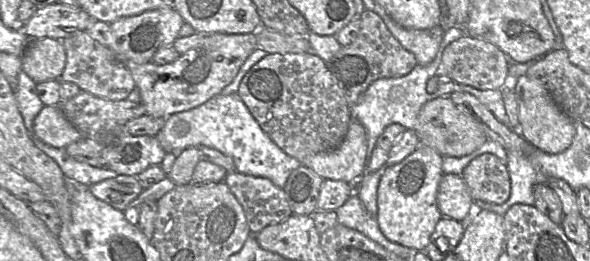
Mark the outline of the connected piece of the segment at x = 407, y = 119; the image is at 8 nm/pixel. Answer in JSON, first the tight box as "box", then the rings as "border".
{"box":[350,27,466,159],"border":[[[451,27],[444,33],[437,55],[431,63],[424,66],[417,65],[411,72],[401,77],[381,78],[373,81],[361,99],[350,107],[351,117],[358,120],[366,130],[368,159],[374,148],[377,147],[378,137],[388,125],[397,123],[402,125],[405,130],[415,130],[417,128],[418,114],[426,102],[442,96],[450,97],[452,93],[460,92],[461,89],[466,88],[466,85],[438,76],[445,48],[464,35],[466,35],[464,28]]]}

